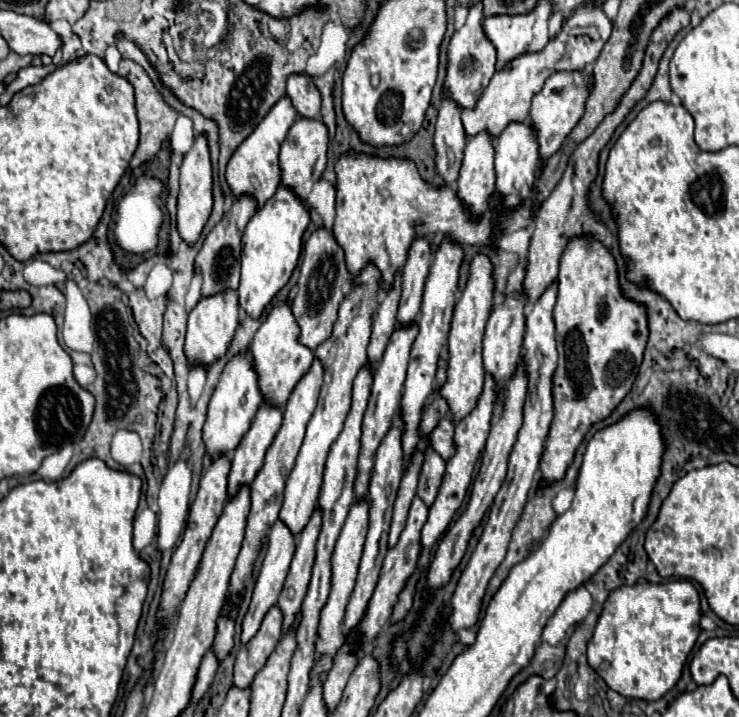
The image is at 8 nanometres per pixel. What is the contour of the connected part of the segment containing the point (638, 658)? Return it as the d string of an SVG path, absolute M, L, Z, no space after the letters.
M688 580L632 584L616 588L588 642L588 664L604 682L626 698L660 700L670 692L700 634L700 594Z

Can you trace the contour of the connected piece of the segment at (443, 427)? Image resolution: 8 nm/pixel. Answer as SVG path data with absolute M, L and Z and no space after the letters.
M450 418L440 420L436 430L430 436L430 446L436 450L444 460L450 460L456 454L456 444L454 444L454 422Z

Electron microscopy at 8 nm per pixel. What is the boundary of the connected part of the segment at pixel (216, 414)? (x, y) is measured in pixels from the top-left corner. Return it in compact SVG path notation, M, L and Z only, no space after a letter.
M248 350L238 352L232 356L232 360L226 364L220 382L210 398L208 404L208 420L204 424L204 442L206 450L216 458L218 454L230 454L242 436L248 432L250 422L258 410L258 404L262 402L260 386L258 386L258 374L254 368L254 360Z

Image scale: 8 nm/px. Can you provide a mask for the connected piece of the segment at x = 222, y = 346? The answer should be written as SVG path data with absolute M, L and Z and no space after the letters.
M226 288L224 292L204 296L194 306L194 310L188 316L188 334L186 334L186 352L188 362L192 364L212 364L216 362L228 348L228 342L232 340L236 326L238 326L238 294L232 288Z

